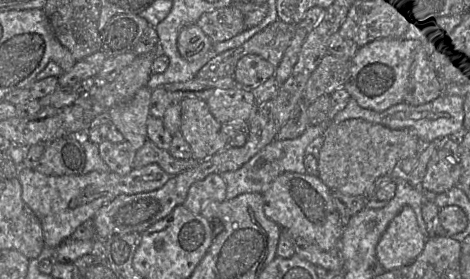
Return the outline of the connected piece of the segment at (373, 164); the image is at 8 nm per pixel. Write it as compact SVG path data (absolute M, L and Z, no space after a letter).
M347 119L332 123L322 136L324 144L317 158L317 176L331 191L353 196L366 197L377 178L393 173L399 168L401 161L418 155L423 146L410 128L390 129L364 119Z

